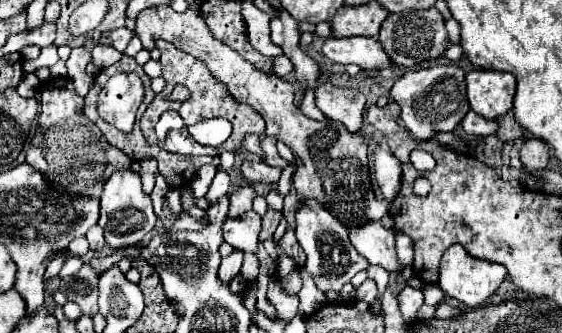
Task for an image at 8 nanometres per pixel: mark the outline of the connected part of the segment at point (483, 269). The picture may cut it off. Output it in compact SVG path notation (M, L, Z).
M452 245L442 257L438 287L444 291L446 297L454 297L462 301L466 307L480 307L496 293L496 289L504 281L504 275L506 275L506 269L502 265L474 259L464 251L462 245Z

